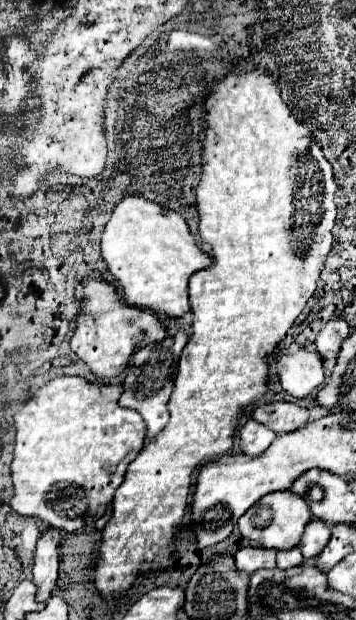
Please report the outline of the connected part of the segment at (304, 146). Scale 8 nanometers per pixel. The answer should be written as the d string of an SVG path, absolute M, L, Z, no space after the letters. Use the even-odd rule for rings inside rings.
M259 69L251 71L251 73L231 73L227 77L223 77L217 83L215 89L215 103L213 107L207 111L207 135L203 141L203 173L201 173L201 181L197 185L197 211L199 211L199 233L201 239L205 243L211 245L211 255L213 255L213 267L197 271L191 281L189 281L189 291L191 291L191 311L193 311L193 335L189 339L189 343L185 345L181 359L179 359L179 371L177 371L177 379L175 379L175 389L173 395L169 399L169 411L171 411L171 419L165 425L165 429L161 429L143 449L141 453L131 461L125 481L121 483L121 487L115 491L115 499L113 499L113 515L107 521L105 529L103 529L103 539L99 545L99 557L95 563L95 587L99 591L99 595L109 601L109 599L121 599L129 587L135 583L137 573L141 573L141 565L143 563L157 563L159 569L169 569L173 567L171 557L175 555L175 537L179 533L179 527L183 525L183 517L187 513L187 495L189 489L193 485L193 475L199 471L199 467L203 463L209 461L209 457L217 457L221 453L227 453L233 449L233 435L235 429L239 427L239 419L243 417L243 413L255 405L265 393L267 393L267 381L269 381L269 357L273 355L273 351L277 349L279 341L287 335L287 331L293 327L295 319L299 317L299 313L305 309L307 299L315 293L315 285L319 279L319 273L325 265L327 253L331 251L331 243L333 243L333 225L335 225L335 217L337 217L337 207L333 201L333 195L337 191L337 183L333 179L333 169L331 163L325 159L321 147L311 141L307 127L303 123L299 123L295 119L295 115L291 113L291 109L283 103L281 93L273 81L273 77L261 73Z

